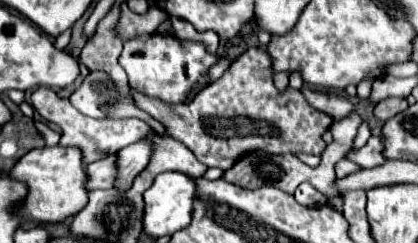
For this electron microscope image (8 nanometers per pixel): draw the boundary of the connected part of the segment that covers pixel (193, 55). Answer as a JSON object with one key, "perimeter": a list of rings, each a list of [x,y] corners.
{"perimeter":[[[141,34],[123,44],[119,64],[127,72],[131,90],[157,98],[163,104],[185,104],[193,92],[209,86],[207,70],[219,62],[217,54],[209,54],[207,46],[193,40],[181,40],[175,34]]]}

